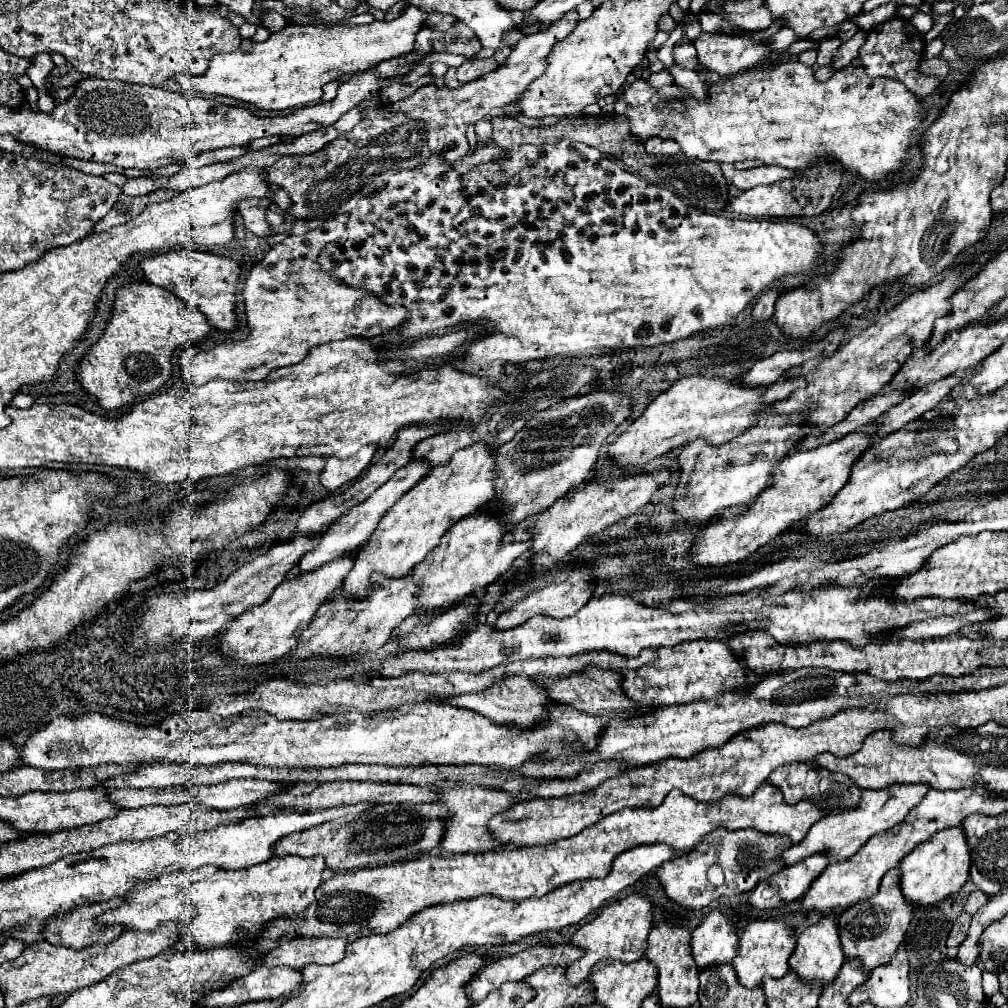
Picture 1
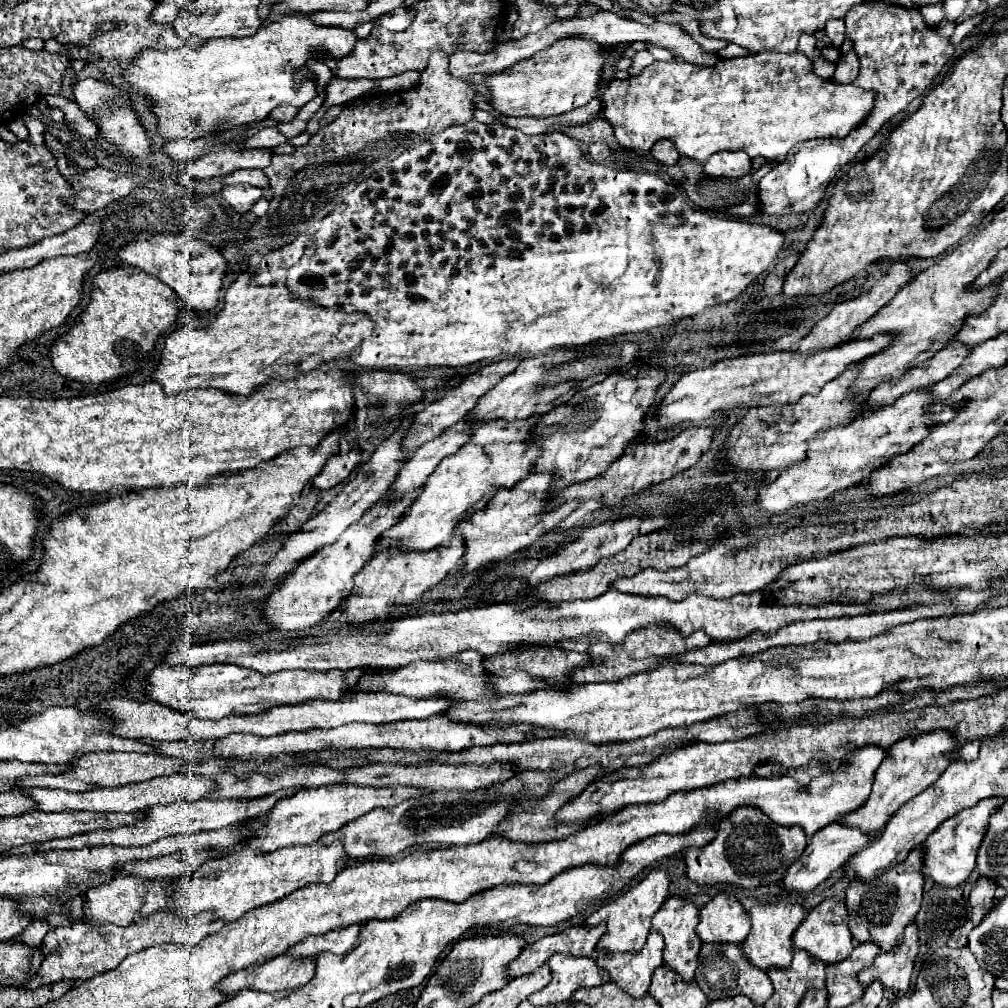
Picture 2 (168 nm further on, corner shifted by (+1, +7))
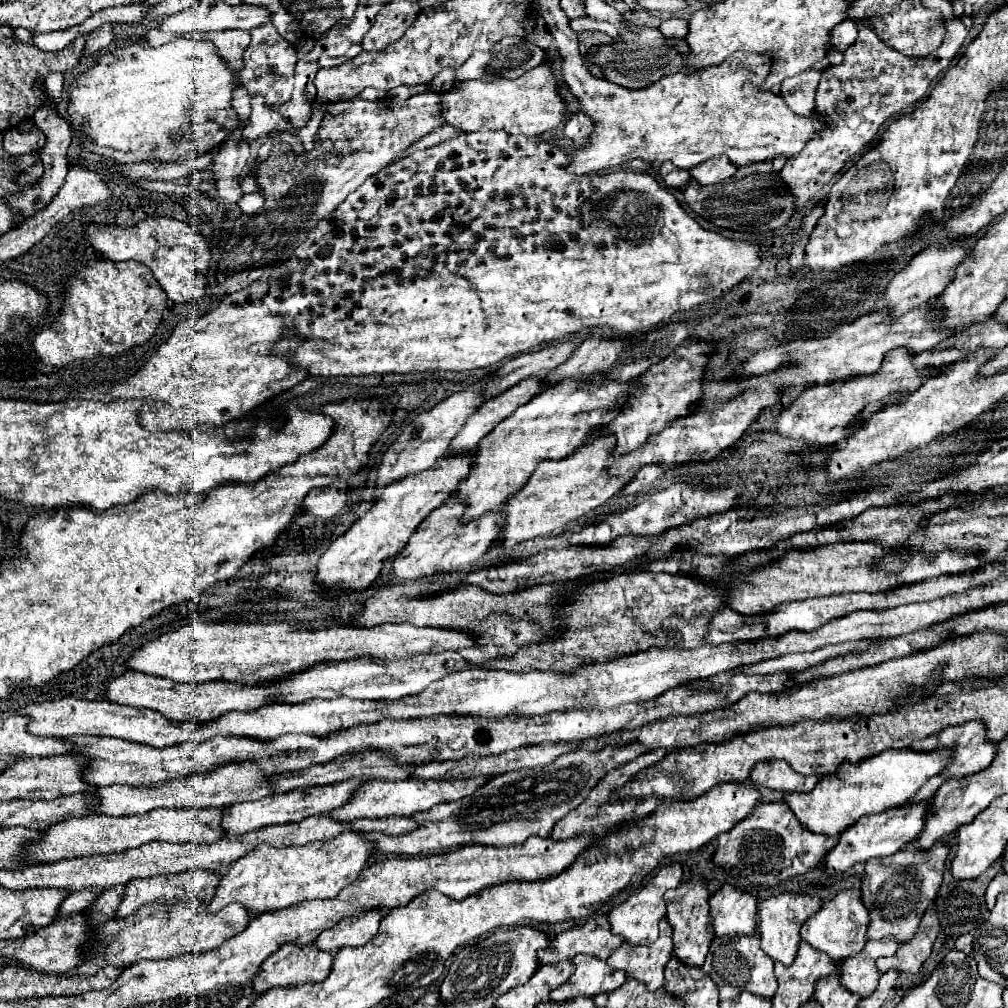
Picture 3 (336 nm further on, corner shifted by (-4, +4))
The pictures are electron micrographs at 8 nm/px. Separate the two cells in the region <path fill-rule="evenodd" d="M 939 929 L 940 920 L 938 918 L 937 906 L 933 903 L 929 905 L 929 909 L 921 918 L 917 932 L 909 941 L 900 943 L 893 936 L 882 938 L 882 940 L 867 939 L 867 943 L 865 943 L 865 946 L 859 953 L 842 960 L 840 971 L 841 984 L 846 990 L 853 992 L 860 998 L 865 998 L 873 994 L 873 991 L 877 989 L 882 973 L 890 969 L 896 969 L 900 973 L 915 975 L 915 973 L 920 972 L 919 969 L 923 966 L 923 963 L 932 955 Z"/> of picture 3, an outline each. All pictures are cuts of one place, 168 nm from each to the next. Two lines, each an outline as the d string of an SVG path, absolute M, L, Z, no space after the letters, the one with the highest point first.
M929 905L929 909L921 918L917 932L907 942L900 943L893 956L879 957L876 966L884 973L896 969L900 973L914 974L920 972L923 963L932 955L934 942L940 929L937 906Z
M893 936L882 940L867 939L859 953L842 960L840 979L843 987L860 998L873 994L882 975L876 961L879 957L896 954L899 945L900 942Z

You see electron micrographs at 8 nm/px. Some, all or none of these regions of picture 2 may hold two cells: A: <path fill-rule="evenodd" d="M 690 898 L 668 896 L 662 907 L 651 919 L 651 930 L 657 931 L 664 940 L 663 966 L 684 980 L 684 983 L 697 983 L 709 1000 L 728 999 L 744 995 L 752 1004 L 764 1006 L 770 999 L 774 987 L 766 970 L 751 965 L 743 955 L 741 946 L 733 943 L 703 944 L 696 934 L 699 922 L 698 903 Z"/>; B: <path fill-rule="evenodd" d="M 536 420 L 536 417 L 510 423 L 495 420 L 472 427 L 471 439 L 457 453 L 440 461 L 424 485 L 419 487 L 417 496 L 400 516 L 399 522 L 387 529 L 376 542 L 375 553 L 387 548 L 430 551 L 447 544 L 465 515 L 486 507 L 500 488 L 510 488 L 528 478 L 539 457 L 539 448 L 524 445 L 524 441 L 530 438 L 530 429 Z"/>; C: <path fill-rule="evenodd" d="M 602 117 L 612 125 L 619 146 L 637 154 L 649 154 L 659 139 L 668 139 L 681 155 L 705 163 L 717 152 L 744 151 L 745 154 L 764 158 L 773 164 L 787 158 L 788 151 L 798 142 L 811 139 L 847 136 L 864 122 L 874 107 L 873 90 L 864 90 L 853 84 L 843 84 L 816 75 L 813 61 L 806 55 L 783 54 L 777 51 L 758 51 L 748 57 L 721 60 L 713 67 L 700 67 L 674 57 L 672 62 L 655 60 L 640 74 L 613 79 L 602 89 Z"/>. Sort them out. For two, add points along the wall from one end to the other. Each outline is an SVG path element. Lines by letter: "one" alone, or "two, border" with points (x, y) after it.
A: two, border (703, 944), (697, 954), (697, 965), (694, 972), (695, 981)
B: one
C: one

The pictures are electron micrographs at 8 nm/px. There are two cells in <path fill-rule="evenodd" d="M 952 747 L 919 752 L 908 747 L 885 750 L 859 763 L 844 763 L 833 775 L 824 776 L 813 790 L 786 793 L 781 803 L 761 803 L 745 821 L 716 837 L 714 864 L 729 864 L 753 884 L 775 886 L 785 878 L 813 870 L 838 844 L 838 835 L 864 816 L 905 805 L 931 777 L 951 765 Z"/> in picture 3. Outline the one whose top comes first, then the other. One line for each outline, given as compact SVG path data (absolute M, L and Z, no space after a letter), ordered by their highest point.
M912 747L885 750L859 763L844 763L837 773L822 777L813 790L786 793L784 801L798 822L814 834L838 836L864 816L908 803L927 780L951 765L953 753L952 747L930 752L919 752Z
M786 802L761 803L745 821L738 822L729 833L716 837L714 864L729 864L737 868L743 876L753 880L753 884L775 886L785 878L806 874L813 870L827 853L838 844L838 836L814 834L798 822L797 817Z

